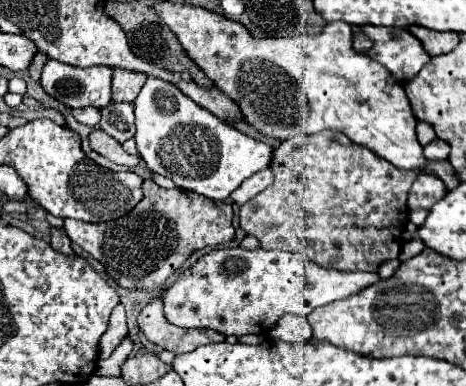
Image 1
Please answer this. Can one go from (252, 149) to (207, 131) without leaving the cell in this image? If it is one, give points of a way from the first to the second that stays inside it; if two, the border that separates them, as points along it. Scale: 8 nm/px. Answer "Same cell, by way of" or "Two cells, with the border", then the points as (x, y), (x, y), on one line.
Same cell, by way of (230, 136)

